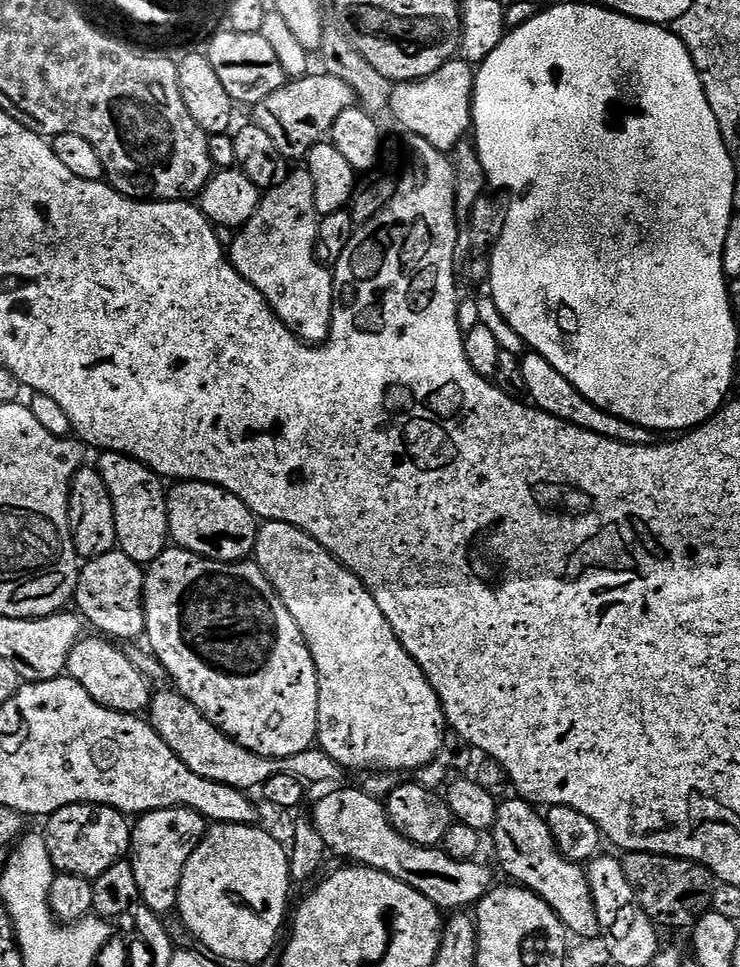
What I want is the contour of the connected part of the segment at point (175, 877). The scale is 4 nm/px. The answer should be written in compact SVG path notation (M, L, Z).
M167 808L145 812L132 828L130 863L138 881L142 904L157 914L165 914L180 902L180 875L194 850L204 840L209 821L189 808Z

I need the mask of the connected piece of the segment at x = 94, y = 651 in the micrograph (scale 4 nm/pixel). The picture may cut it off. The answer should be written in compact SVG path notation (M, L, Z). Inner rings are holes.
M81 638L74 646L68 659L67 675L77 680L86 690L86 694L90 694L90 698L94 698L102 706L112 708L115 712L143 713L143 708L145 711L150 704L150 684L130 662L128 652L119 652L115 643L104 638L88 639Z

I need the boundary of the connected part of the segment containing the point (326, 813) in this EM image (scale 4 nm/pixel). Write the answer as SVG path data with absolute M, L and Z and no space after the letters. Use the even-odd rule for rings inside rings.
M340 788L324 796L316 804L316 813L310 818L318 833L322 834L327 851L345 856L345 861L356 866L373 868L406 882L421 892L441 910L468 910L476 906L493 887L492 872L484 864L473 860L450 858L443 847L416 845L407 840L393 826L387 807L360 788Z

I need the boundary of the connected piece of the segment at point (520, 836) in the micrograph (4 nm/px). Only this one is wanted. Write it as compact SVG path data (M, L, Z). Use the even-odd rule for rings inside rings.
M511 798L496 810L496 824L492 827L490 839L496 843L496 856L509 876L509 881L524 885L536 892L556 912L573 937L587 938L601 935L598 914L594 906L592 888L582 878L579 863L573 863L560 852L548 829L548 821L527 800Z

